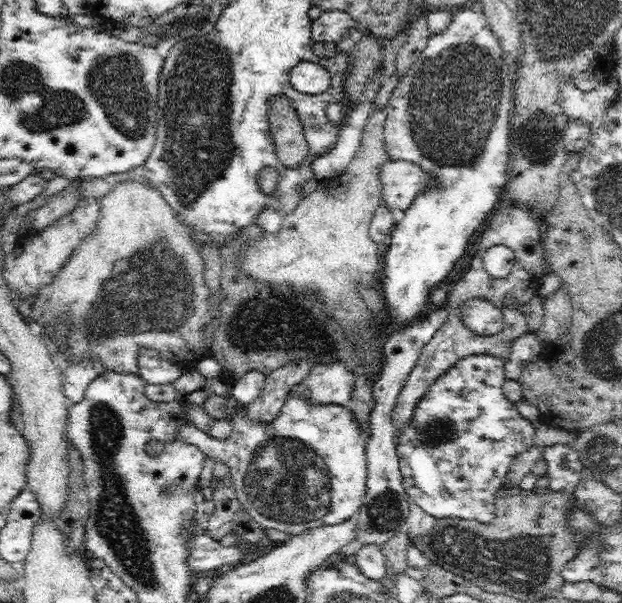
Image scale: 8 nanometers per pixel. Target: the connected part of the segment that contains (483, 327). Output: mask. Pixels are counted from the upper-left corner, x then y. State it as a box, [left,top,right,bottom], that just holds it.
[459,298,503,336]

